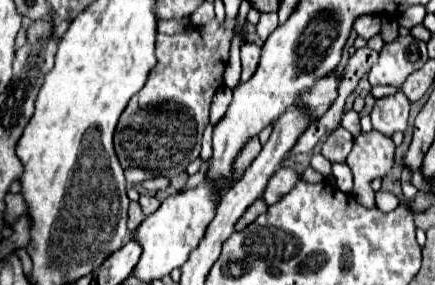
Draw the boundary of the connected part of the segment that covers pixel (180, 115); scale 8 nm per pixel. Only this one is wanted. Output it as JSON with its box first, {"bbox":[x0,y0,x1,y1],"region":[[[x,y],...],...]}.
{"bbox":[114,18,236,186],"region":[[[214,18],[197,26],[192,34],[158,34],[158,64],[150,72],[146,86],[128,102],[114,132],[116,156],[130,184],[136,186],[156,176],[172,178],[200,156],[200,140],[208,124],[212,96],[224,86],[222,74],[228,62],[234,26],[236,20],[219,24]]]}

